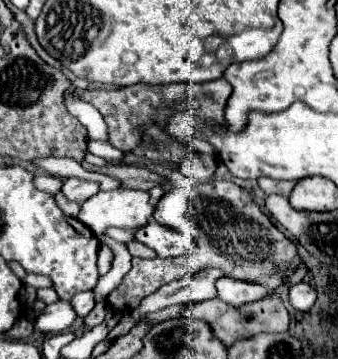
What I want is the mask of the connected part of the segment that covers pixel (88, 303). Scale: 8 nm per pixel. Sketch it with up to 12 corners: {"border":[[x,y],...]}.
{"border":[[93,290],[77,292],[71,302],[79,316],[95,306]]}

